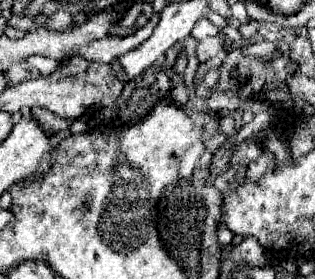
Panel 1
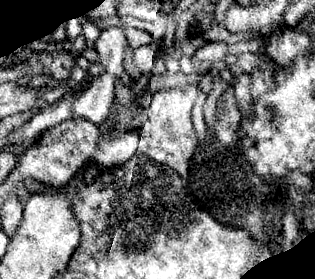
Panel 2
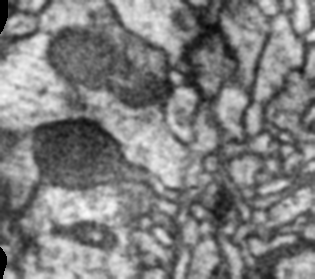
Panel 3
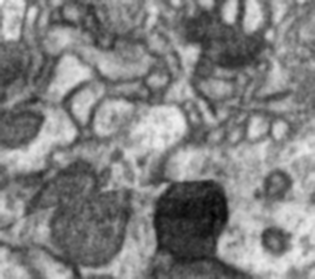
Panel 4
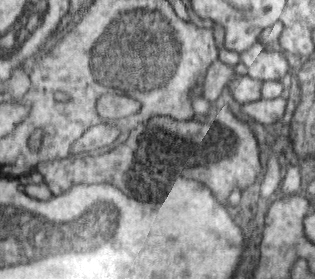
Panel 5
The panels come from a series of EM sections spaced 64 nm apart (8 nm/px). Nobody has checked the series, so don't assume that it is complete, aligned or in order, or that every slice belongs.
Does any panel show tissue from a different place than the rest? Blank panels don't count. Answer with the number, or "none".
5

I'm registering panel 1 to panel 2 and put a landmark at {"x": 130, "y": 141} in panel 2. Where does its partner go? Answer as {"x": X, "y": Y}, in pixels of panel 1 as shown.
{"x": 145, "y": 115}

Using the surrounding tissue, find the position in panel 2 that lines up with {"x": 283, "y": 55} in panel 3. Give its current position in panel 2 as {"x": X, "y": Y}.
{"x": 13, "y": 97}

